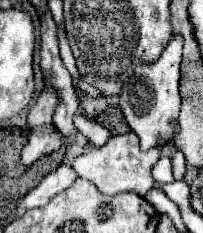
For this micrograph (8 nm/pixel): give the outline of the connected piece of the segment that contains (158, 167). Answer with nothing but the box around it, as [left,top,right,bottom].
[153,156,175,184]

